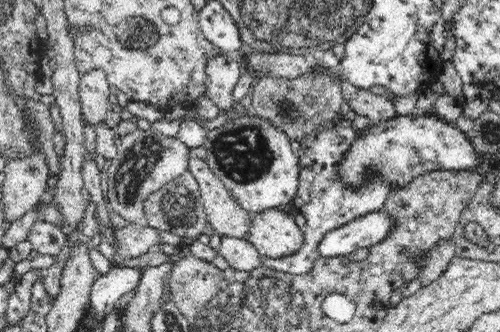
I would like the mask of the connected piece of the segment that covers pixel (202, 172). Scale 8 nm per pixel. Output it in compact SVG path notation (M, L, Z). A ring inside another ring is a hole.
M191 156L188 170L198 182L210 231L219 236L246 239L251 228L251 215L235 203L225 183L213 173L206 160Z

